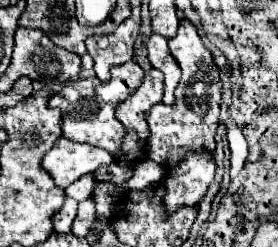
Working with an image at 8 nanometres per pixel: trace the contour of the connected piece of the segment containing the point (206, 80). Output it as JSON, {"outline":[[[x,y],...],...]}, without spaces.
{"outline":[[[180,21],[178,35],[168,41],[168,47],[182,69],[182,79],[176,87],[176,103],[172,107],[166,107],[162,103],[154,105],[146,121],[150,127],[148,157],[164,169],[174,169],[190,153],[214,153],[214,135],[218,129],[222,95],[218,69],[214,67],[212,53],[202,45],[200,35],[190,21]]]}

